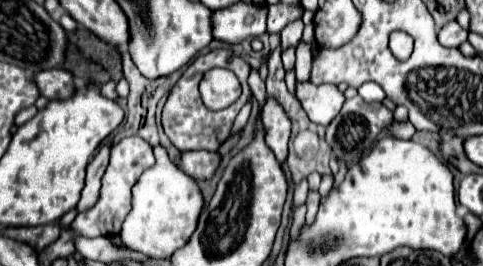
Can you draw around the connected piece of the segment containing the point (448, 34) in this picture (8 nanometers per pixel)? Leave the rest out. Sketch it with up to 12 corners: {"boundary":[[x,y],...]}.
{"boundary":[[455,20],[439,30],[443,46],[457,48],[467,40],[467,30]]}

